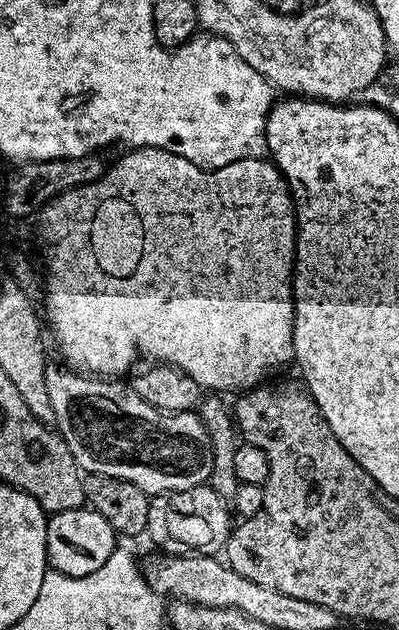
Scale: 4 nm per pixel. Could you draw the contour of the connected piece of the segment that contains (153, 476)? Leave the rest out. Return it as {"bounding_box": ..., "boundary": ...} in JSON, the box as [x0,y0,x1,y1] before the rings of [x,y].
{"bounding_box":[46,364,212,496],"boundary":[[[60,364],[46,365],[46,392],[50,392],[50,405],[54,407],[55,429],[70,448],[81,471],[130,480],[130,484],[138,484],[138,488],[150,496],[169,490],[203,486],[209,481],[212,466],[211,437],[199,413],[187,410],[168,414],[165,410],[146,404],[146,400],[142,400],[142,396],[138,396],[138,392],[134,392],[127,381],[81,376],[77,371]]]}

